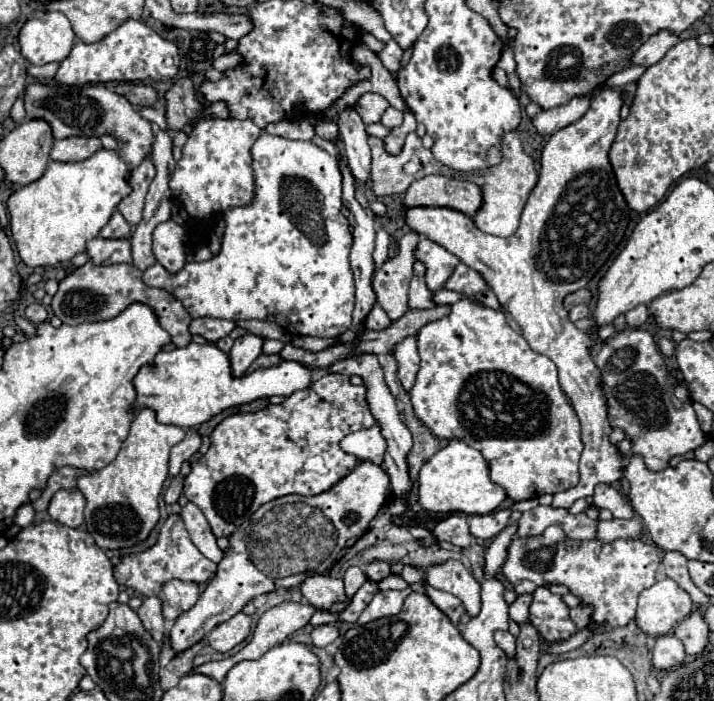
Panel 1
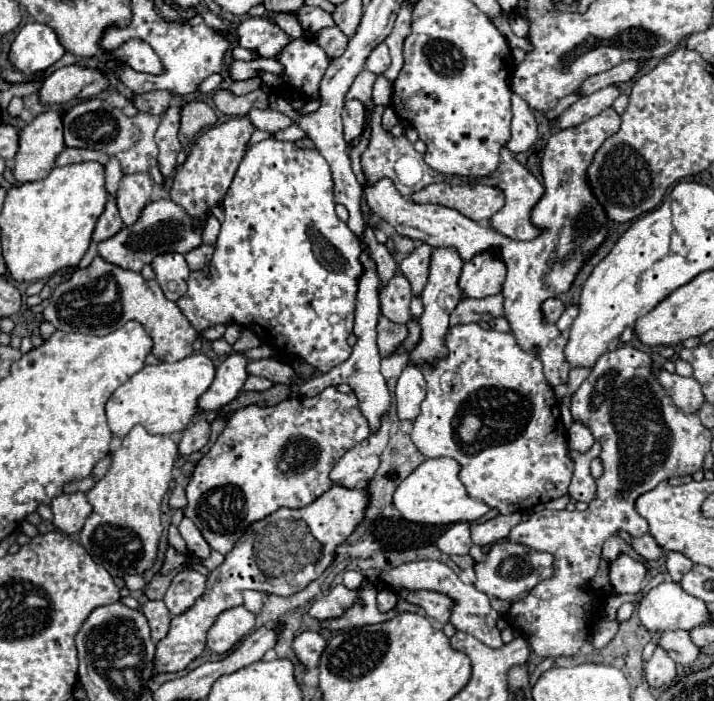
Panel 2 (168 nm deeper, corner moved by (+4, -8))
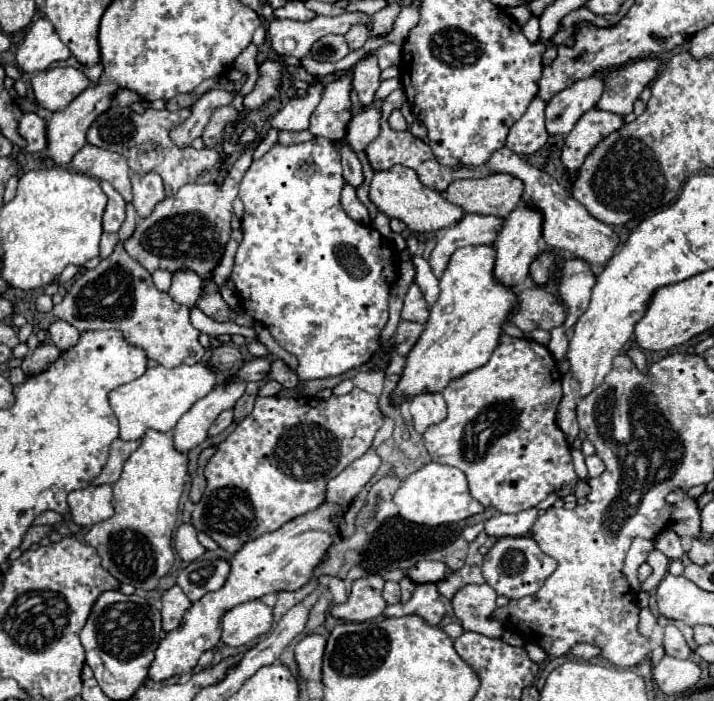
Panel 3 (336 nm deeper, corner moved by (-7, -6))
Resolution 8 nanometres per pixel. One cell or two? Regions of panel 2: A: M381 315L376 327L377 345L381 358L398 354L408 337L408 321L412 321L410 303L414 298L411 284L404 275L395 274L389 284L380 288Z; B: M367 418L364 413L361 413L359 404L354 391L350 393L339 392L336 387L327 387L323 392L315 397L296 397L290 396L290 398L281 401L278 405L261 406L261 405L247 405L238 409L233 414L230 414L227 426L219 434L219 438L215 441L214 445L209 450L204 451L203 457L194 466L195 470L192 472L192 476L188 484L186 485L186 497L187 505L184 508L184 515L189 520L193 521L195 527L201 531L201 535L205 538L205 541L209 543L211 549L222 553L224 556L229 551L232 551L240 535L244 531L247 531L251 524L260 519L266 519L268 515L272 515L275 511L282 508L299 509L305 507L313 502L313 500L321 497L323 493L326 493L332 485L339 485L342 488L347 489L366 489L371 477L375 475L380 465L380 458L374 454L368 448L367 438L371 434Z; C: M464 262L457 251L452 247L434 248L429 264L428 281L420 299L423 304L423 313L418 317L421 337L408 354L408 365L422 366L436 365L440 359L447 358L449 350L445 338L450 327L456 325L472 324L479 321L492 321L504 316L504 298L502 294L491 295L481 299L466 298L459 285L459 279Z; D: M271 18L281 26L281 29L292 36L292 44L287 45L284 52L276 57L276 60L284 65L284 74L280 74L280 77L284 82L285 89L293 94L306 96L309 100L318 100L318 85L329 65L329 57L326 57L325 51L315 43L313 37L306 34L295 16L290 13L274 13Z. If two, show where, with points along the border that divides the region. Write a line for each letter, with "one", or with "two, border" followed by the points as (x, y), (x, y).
A: two, border (381, 315), (394, 322), (405, 324)
B: two, border (366, 440), (364, 439), (353, 446), (332, 467), (328, 478), (334, 484)
C: two, border (465, 298), (450, 313), (450, 326)
D: one

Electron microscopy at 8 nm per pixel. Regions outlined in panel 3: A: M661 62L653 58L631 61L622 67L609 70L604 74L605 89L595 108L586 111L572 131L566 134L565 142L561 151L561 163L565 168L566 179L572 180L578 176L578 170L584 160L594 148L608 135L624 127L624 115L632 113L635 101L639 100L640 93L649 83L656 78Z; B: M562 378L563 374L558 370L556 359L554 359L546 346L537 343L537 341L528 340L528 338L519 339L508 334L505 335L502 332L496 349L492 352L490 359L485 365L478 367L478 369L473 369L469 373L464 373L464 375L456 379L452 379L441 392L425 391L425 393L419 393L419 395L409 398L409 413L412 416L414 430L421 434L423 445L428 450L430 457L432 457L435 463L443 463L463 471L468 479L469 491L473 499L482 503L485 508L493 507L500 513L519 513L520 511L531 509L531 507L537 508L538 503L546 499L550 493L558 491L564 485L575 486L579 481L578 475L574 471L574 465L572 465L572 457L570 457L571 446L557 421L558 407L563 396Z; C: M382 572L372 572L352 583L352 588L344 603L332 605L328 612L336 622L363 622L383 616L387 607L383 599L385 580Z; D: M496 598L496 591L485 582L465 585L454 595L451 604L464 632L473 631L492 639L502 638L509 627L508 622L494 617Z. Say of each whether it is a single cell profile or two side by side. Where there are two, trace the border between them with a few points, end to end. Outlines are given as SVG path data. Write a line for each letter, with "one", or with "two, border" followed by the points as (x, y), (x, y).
A: two, border (595, 108), (608, 110), (623, 116)
B: two, border (441, 391), (446, 406), (446, 415), (442, 420), (431, 424), (421, 434)
C: one
D: one

